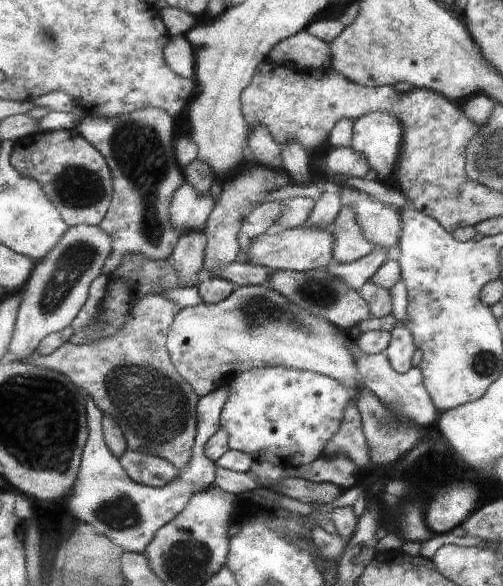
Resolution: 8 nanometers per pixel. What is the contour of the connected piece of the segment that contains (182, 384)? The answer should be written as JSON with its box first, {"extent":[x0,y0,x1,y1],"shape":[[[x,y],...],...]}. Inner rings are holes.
{"extent":[29,294,202,468],"shape":[[[148,294],[135,304],[132,318],[114,336],[94,344],[73,344],[68,341],[50,356],[36,351],[29,361],[48,370],[66,374],[77,386],[85,389],[98,402],[100,409],[122,426],[130,450],[160,456],[170,460],[178,468],[186,468],[192,462],[196,438],[199,438],[199,404],[202,399],[192,384],[180,374],[168,348],[172,324],[182,310],[182,306],[172,298]]]}

